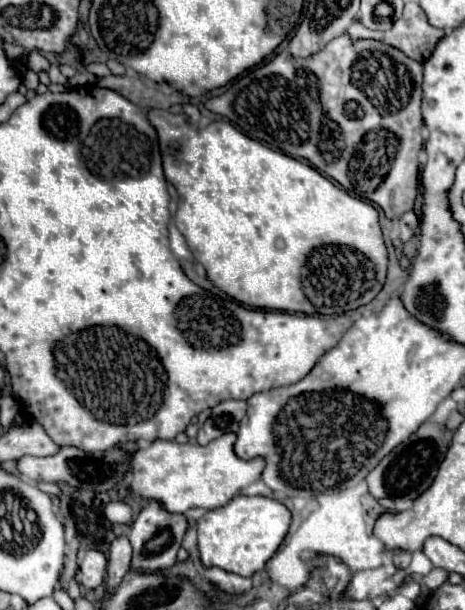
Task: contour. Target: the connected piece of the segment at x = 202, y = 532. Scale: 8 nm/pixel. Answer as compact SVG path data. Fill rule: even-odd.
M235 496L229 504L209 510L205 516L197 520L197 538L199 538L197 548L201 562L207 568L217 566L227 572L235 572L239 576L253 576L255 572L261 572L265 568L265 562L275 554L275 550L279 548L281 540L289 530L289 524L291 524L291 514L281 502L265 496Z

